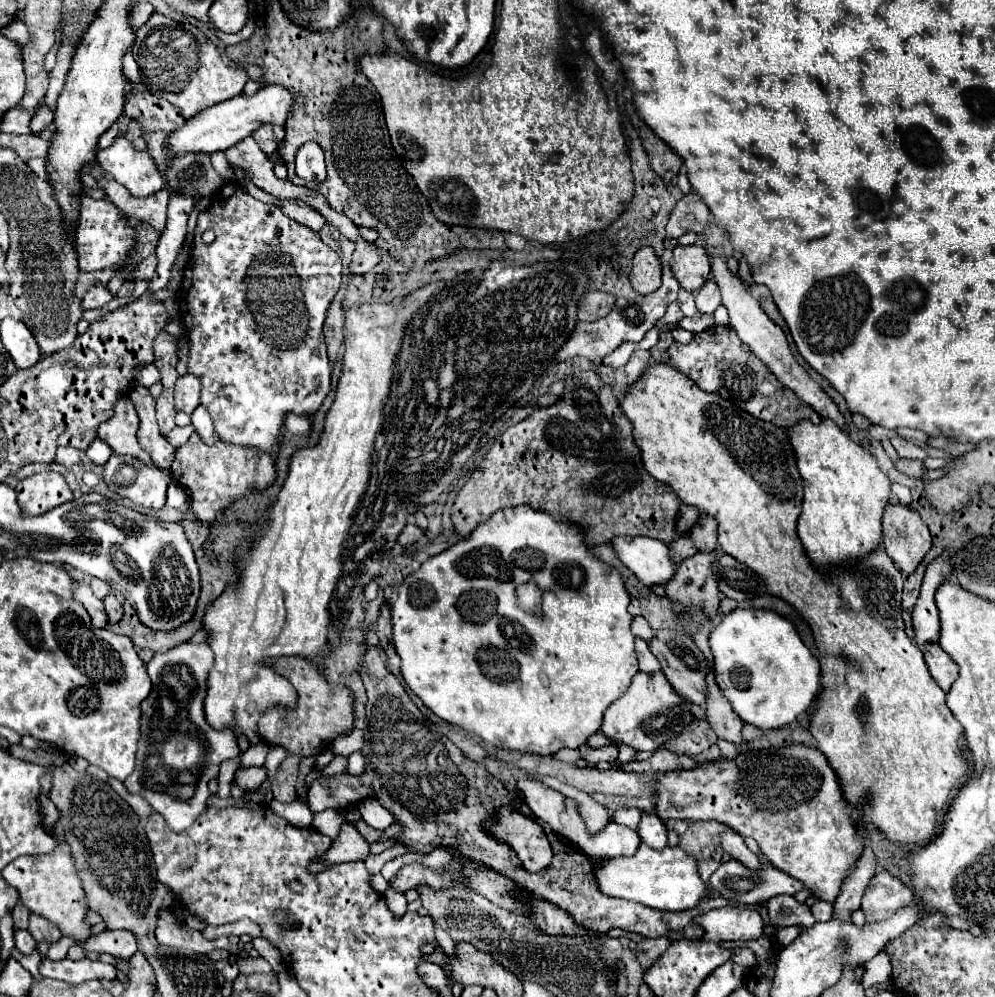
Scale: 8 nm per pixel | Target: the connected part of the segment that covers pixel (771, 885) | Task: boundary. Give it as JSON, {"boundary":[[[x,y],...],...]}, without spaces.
{"boundary":[[[729,860],[729,862],[721,864],[721,866],[711,874],[711,878],[709,878],[709,888],[711,888],[713,894],[723,896],[723,898],[727,898],[727,900],[735,900],[735,902],[739,902],[739,904],[755,906],[755,904],[759,904],[759,902],[763,904],[763,902],[767,902],[769,898],[779,896],[779,894],[791,894],[791,896],[793,896],[795,892],[803,890],[803,882],[797,882],[795,878],[789,878],[787,874],[779,872],[777,868],[773,868],[773,866],[769,866],[769,864],[765,864],[763,880],[761,880],[761,878],[759,878],[757,874],[753,874],[749,868],[741,866],[741,864],[735,862],[735,860]]]}

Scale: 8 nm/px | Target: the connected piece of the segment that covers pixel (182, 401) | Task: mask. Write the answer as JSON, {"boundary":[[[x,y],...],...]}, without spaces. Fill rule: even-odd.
{"boundary":[[[183,374],[177,378],[173,392],[175,392],[175,410],[183,410],[191,414],[199,406],[199,390],[201,382],[193,374]]]}

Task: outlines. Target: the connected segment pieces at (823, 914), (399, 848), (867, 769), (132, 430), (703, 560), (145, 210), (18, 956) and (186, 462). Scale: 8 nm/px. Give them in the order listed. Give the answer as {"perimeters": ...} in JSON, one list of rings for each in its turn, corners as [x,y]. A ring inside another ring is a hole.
{"perimeters":[[[[817,900],[813,906],[811,906],[811,914],[817,922],[827,922],[831,920],[831,912],[833,912],[833,906],[829,902],[823,902],[823,900]]],[[[395,845],[384,852],[373,855],[369,854],[365,860],[365,865],[367,870],[372,874],[379,874],[383,866],[391,859],[397,857],[398,855],[405,854],[407,848],[405,845]]],[[[665,362],[649,364],[647,370],[645,370],[645,374],[641,374],[639,380],[633,382],[627,388],[625,396],[619,400],[619,408],[627,416],[627,420],[633,424],[633,440],[635,440],[637,448],[641,450],[641,460],[643,460],[645,470],[653,478],[657,478],[659,482],[669,484],[677,492],[677,496],[679,496],[681,502],[697,506],[701,514],[711,514],[719,522],[719,546],[721,546],[721,550],[725,554],[737,558],[739,562],[743,562],[751,570],[759,572],[763,576],[763,580],[767,582],[767,590],[773,596],[789,602],[799,612],[799,616],[809,624],[809,628],[811,628],[811,632],[815,636],[815,644],[817,644],[817,648],[823,654],[821,656],[821,676],[823,676],[821,678],[821,686],[823,686],[823,690],[821,690],[821,696],[819,696],[819,702],[817,702],[817,710],[811,714],[811,728],[809,730],[811,730],[813,738],[817,740],[819,750],[827,756],[833,772],[837,774],[839,784],[841,784],[841,792],[843,792],[843,798],[847,800],[847,804],[859,808],[861,822],[867,828],[873,826],[875,830],[879,830],[881,834],[885,834],[885,838],[893,846],[899,846],[905,854],[915,852],[915,848],[921,848],[921,846],[929,844],[937,834],[941,834],[945,812],[951,808],[951,802],[953,802],[951,796],[955,796],[955,792],[963,786],[963,782],[969,780],[971,766],[967,764],[967,760],[959,752],[959,736],[963,734],[963,726],[953,718],[951,710],[947,708],[947,704],[945,704],[945,692],[931,678],[931,674],[929,674],[929,670],[925,666],[921,650],[907,638],[907,634],[903,630],[903,618],[901,618],[903,576],[901,576],[899,568],[891,562],[891,558],[887,554],[883,554],[885,550],[875,550],[867,558],[851,564],[851,568],[847,564],[847,570],[843,568],[839,572],[841,576],[837,576],[835,580],[833,578],[825,578],[823,574],[819,574],[811,566],[811,562],[805,556],[805,550],[801,546],[801,540],[797,536],[797,530],[795,530],[797,518],[801,514],[801,504],[803,504],[803,484],[801,484],[801,474],[797,470],[795,450],[791,446],[787,430],[783,430],[783,428],[779,428],[779,426],[775,426],[771,422],[763,422],[759,418],[753,418],[751,414],[747,414],[745,410],[739,410],[737,406],[733,406],[731,402],[727,402],[719,394],[703,392],[695,382],[691,382],[691,378],[687,378],[681,372],[677,372],[675,368],[671,368]]],[[[121,398],[115,406],[115,416],[103,422],[97,430],[97,438],[107,442],[115,454],[129,454],[135,458],[143,458],[145,464],[153,464],[149,454],[137,442],[139,418],[135,406],[129,398]]],[[[717,550],[697,552],[695,556],[683,560],[677,568],[677,574],[665,584],[667,596],[675,602],[679,610],[687,604],[705,606],[709,616],[717,612],[719,606],[719,588],[717,572],[713,570],[719,558]]],[[[101,178],[101,180],[97,180],[97,184],[99,184],[99,188],[105,190],[105,194],[111,198],[111,202],[129,218],[137,218],[139,222],[151,224],[159,232],[165,228],[165,212],[167,212],[167,200],[169,200],[167,186],[153,196],[135,198],[135,196],[127,194],[127,190],[111,178]]],[[[14,948],[11,955],[13,958],[19,961],[21,965],[28,970],[36,980],[42,980],[41,974],[39,973],[39,966],[42,958],[39,956],[39,953],[36,950],[29,956],[25,956],[16,948]]],[[[193,432],[191,438],[177,448],[171,472],[173,478],[187,490],[191,498],[191,510],[201,522],[215,520],[221,510],[237,496],[243,496],[247,488],[265,488],[275,480],[273,460],[267,452],[235,446],[231,442],[223,442],[223,438],[217,438],[215,444],[207,446],[197,432]]]]}

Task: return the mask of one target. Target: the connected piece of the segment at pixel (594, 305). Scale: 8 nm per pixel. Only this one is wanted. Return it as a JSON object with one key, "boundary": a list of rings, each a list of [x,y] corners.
{"boundary":[[[589,290],[579,302],[579,318],[583,322],[595,322],[605,318],[609,310],[615,308],[615,296],[599,290]]]}

